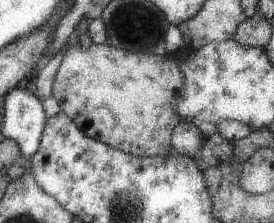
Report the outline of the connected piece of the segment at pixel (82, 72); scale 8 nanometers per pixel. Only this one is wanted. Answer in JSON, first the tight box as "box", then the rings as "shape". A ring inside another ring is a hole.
{"box":[51,40,188,157],"shape":[[[70,40],[62,61],[53,77],[51,96],[62,110],[84,133],[110,147],[128,152],[136,157],[166,156],[171,149],[170,133],[181,122],[188,122],[178,115],[175,104],[184,87],[183,73],[176,57],[159,56],[142,52],[127,52],[108,44],[91,43],[87,49]]]}

